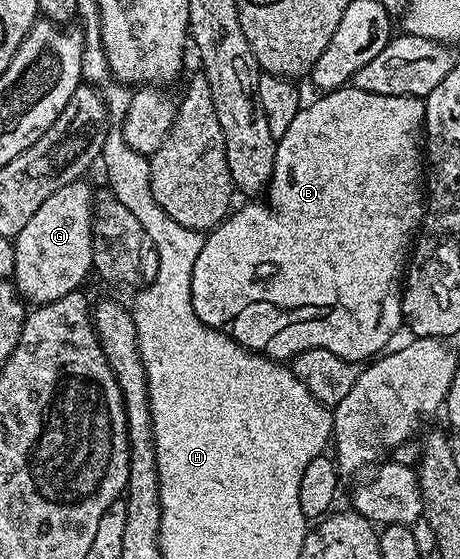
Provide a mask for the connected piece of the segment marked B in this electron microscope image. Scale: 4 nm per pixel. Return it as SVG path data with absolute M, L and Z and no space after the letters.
M348 84L340 89L324 93L319 96L316 102L304 105L297 112L297 116L293 116L293 124L289 124L289 129L285 131L285 136L281 136L275 143L275 163L273 164L273 172L271 173L271 181L267 183L265 191L265 199L267 202L259 202L263 200L247 200L239 211L236 209L234 213L223 219L220 226L215 227L204 237L203 247L197 256L197 264L193 264L193 280L191 281L191 303L195 309L195 315L204 322L209 328L219 330L222 334L227 334L236 342L240 342L246 350L254 350L255 353L264 355L272 360L291 360L296 354L312 350L313 348L325 348L329 352L333 352L337 356L341 356L350 362L362 363L364 360L371 360L376 357L384 349L383 345L398 332L399 326L404 325L403 320L403 300L401 297L401 283L405 278L405 267L409 262L409 255L413 250L413 243L416 241L417 235L421 229L423 215L425 213L425 123L427 120L427 107L424 99L410 98L409 96L377 96L369 92L361 92L353 84Z

